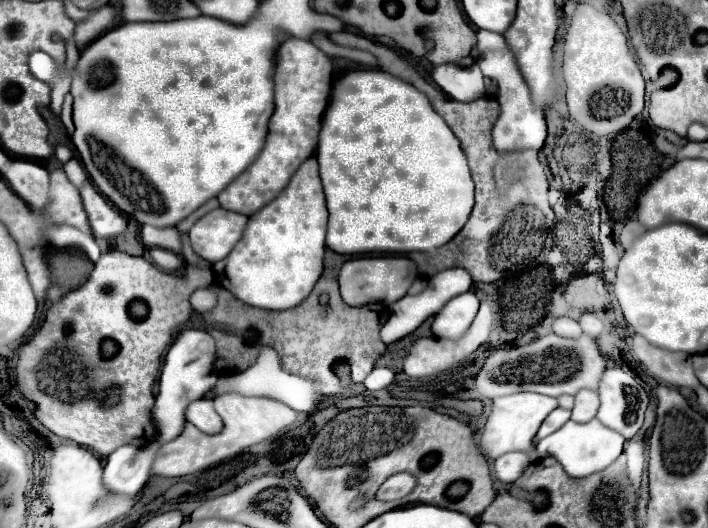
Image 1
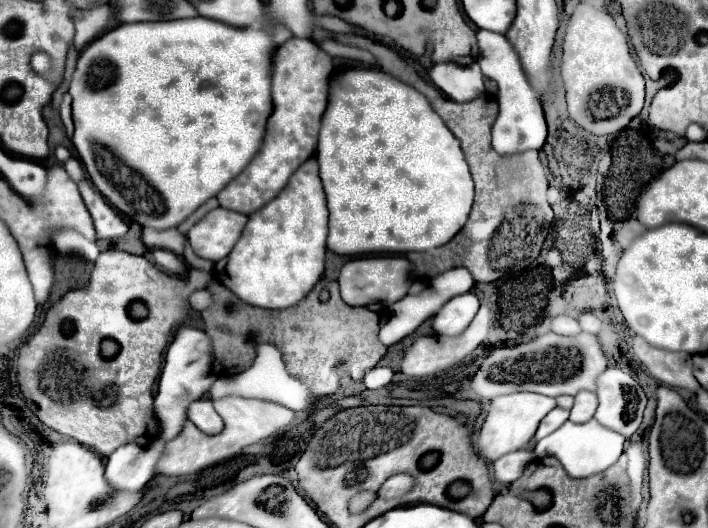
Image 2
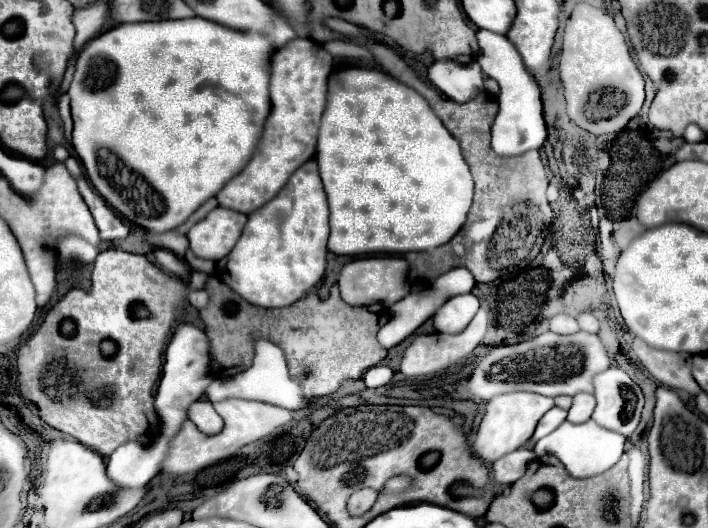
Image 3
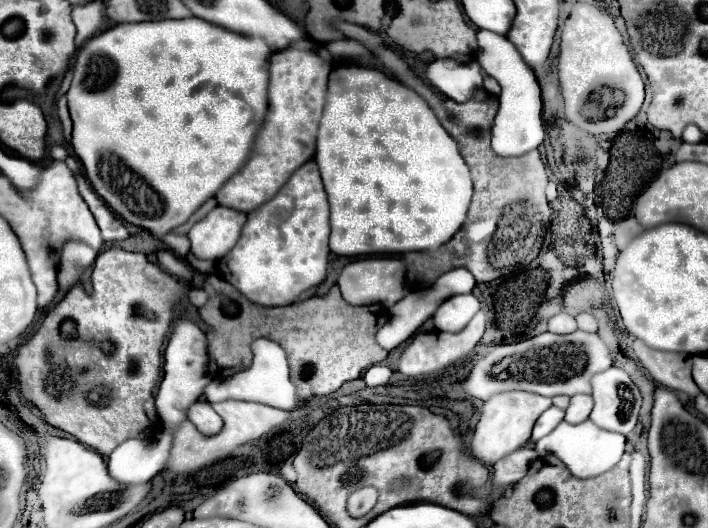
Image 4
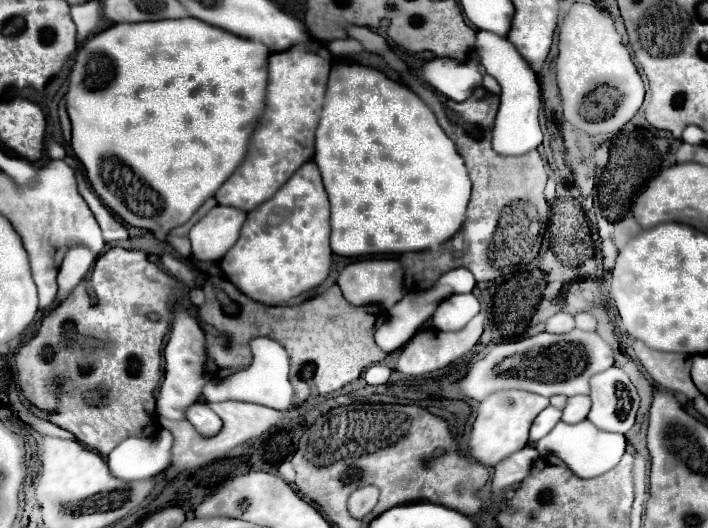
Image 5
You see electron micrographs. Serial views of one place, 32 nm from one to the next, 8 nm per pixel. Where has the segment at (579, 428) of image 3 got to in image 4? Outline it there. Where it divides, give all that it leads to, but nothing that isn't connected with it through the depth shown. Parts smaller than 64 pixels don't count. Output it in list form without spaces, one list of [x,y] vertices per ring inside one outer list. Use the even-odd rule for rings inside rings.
[[[586,420],[584,424],[560,422],[548,436],[536,442],[534,450],[538,452],[538,456],[544,456],[544,452],[558,456],[576,478],[592,478],[592,476],[604,474],[606,470],[618,464],[620,456],[624,454],[624,444],[626,444],[626,438],[622,434],[608,432],[592,424],[592,420]]]

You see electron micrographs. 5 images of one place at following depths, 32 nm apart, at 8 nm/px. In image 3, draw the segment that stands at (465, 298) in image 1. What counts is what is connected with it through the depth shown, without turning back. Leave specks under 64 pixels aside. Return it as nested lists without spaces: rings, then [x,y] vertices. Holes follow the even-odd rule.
[[[474,294],[454,296],[434,314],[434,330],[442,334],[460,334],[470,324],[476,312],[478,298]]]

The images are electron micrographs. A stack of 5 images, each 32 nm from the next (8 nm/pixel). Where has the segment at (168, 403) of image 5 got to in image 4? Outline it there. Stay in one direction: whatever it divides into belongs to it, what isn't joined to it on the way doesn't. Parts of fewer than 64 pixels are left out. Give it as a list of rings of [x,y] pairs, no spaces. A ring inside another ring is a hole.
[[[180,318],[174,324],[172,336],[168,340],[168,346],[164,350],[164,376],[156,394],[156,412],[158,416],[166,422],[166,432],[174,432],[174,426],[186,420],[186,410],[190,404],[200,400],[204,392],[200,388],[205,388],[213,376],[208,372],[208,352],[207,337],[203,330],[198,328],[194,322]]]

